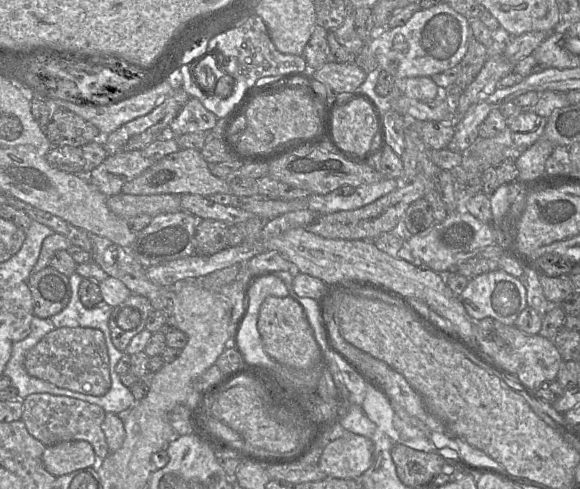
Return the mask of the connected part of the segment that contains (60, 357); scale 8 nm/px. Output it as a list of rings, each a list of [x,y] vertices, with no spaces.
[[[55,328],[30,349],[24,367],[32,377],[86,395],[102,396],[111,387],[108,351],[104,335],[99,329]]]

